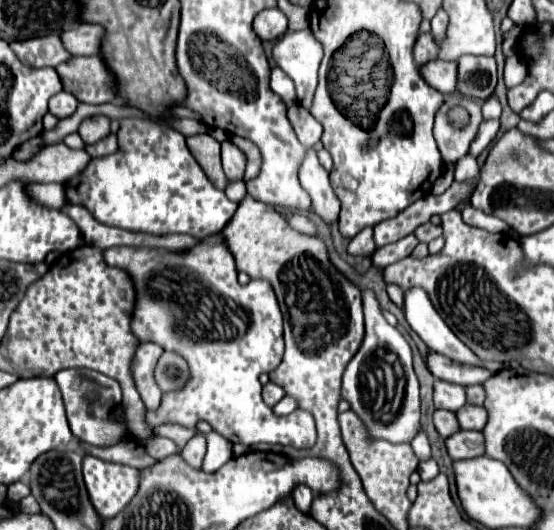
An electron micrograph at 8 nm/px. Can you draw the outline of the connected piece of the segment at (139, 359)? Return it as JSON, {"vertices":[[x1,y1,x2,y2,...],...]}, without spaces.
{"vertices":[[140,343,140,347,134,353,132,359,132,379,136,383,136,389,142,397,147,410,156,410,161,399,150,397,149,395,162,395,162,391,158,389,156,381,154,381,154,369,156,363,160,359,160,355,164,353,162,347,158,347,156,343]]}

